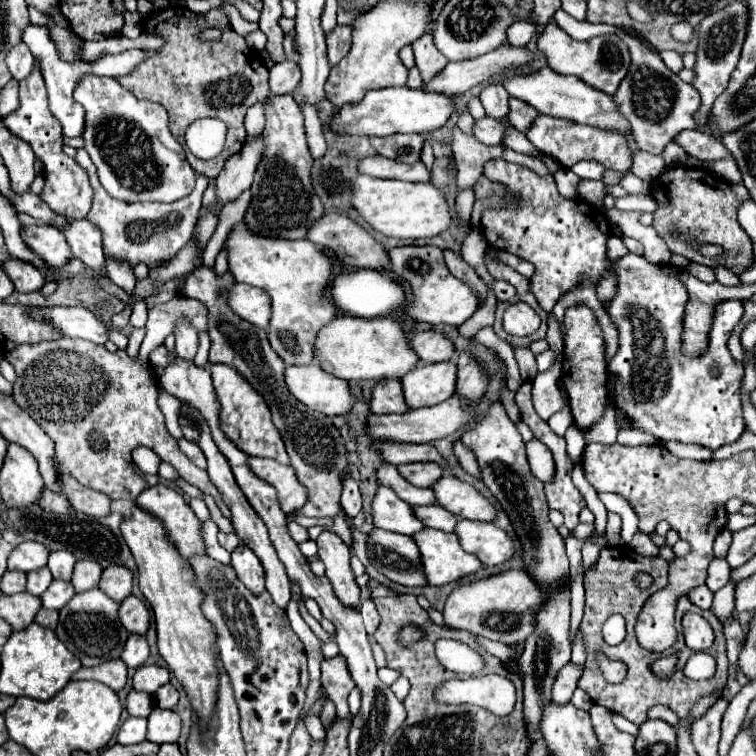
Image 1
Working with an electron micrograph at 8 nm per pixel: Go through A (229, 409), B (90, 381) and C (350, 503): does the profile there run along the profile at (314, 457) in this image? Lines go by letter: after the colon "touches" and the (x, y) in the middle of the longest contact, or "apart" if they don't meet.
A: touches (261, 398)
B: touches (202, 303)
C: touches (341, 490)

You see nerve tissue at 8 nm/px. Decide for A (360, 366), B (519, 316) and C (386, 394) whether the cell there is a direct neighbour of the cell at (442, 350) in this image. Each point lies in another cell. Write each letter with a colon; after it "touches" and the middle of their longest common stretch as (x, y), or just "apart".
A: touches (412, 350)
B: apart
C: apart

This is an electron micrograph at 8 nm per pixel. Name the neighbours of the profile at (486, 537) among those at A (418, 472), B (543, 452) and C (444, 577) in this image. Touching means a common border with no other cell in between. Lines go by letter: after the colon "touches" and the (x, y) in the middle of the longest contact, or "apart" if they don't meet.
A: apart
B: apart
C: touches (467, 551)

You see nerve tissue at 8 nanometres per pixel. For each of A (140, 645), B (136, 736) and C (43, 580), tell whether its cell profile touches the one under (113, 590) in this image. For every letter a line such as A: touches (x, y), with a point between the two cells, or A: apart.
A: apart
B: apart
C: apart

